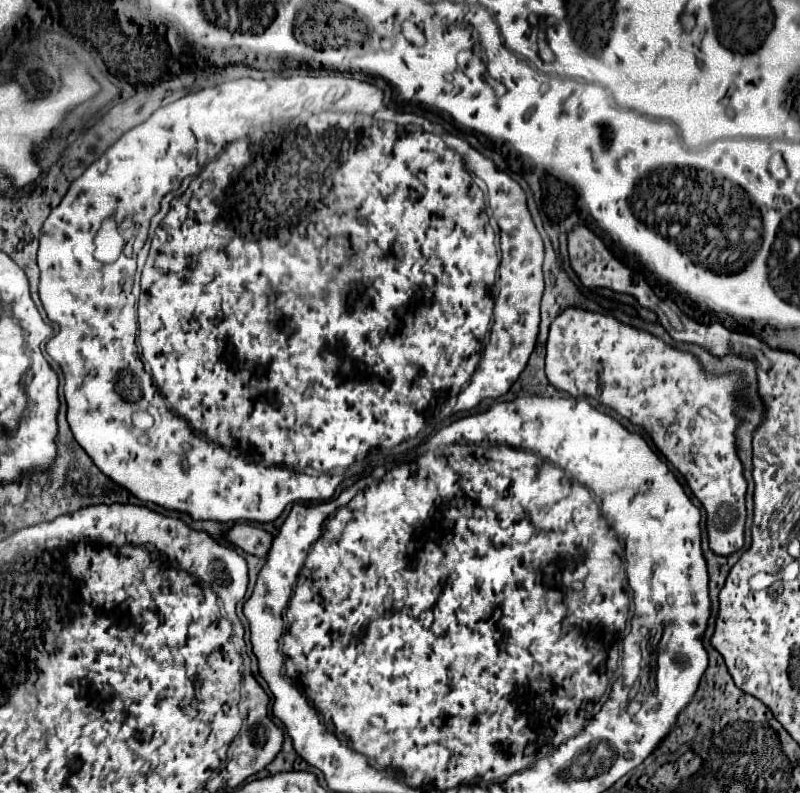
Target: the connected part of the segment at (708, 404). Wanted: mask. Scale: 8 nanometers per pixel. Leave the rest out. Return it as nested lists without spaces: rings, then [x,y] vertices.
[[[567,307],[553,319],[549,329],[545,375],[555,389],[565,391],[573,397],[591,397],[611,407],[633,425],[643,427],[653,439],[655,447],[685,477],[689,489],[707,511],[709,549],[715,555],[727,557],[743,547],[747,517],[747,481],[743,477],[743,463],[737,453],[735,431],[743,423],[743,417],[737,413],[737,409],[753,409],[753,405],[743,397],[745,385],[741,373],[713,375],[701,365],[701,361],[693,353],[675,349],[663,339],[651,335],[649,331],[625,325],[613,315],[595,313],[581,307]]]

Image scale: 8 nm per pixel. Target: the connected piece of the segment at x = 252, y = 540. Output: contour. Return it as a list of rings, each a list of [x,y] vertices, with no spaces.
[[[237,523],[233,529],[229,529],[227,539],[241,547],[245,553],[257,555],[257,557],[267,557],[273,535],[267,533],[265,529],[259,529],[255,525],[247,525],[247,523]]]

